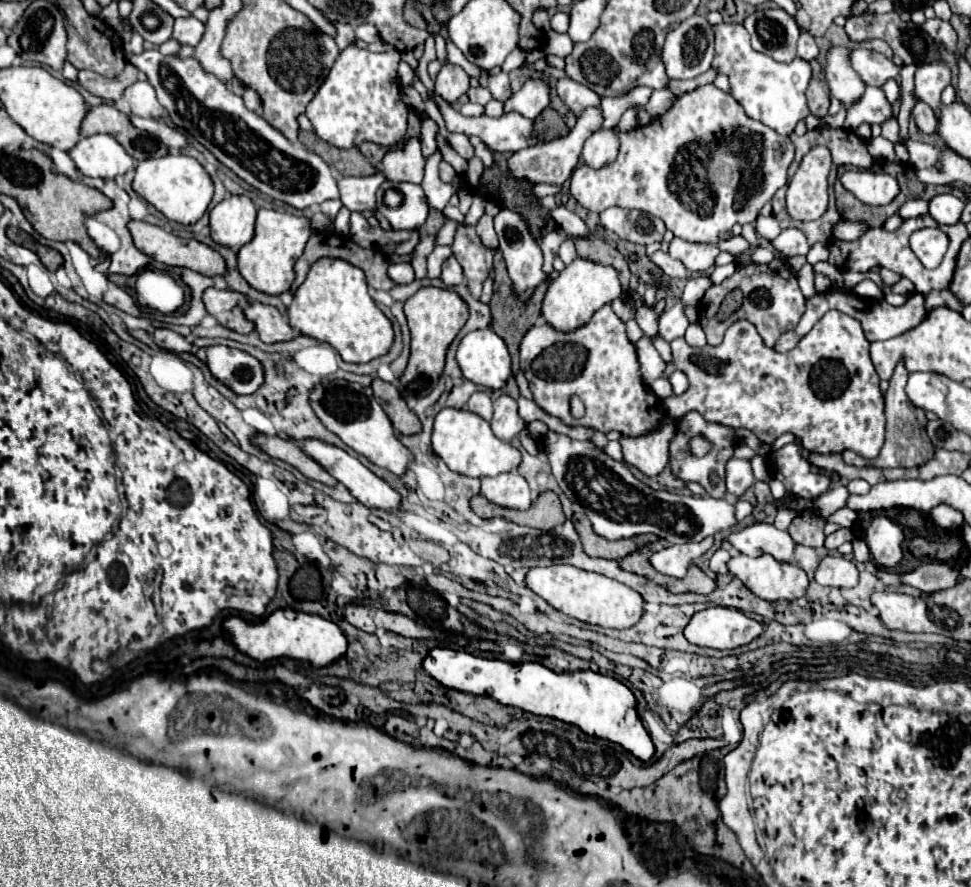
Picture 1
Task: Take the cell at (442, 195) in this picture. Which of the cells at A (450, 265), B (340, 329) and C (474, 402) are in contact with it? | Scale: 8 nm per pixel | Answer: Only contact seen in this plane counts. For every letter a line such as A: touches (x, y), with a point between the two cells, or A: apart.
A: apart
B: apart
C: apart

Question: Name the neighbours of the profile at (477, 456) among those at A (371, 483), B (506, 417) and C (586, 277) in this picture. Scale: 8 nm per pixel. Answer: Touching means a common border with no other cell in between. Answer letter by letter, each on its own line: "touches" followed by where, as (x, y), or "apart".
A: apart
B: touches (496, 435)
C: apart

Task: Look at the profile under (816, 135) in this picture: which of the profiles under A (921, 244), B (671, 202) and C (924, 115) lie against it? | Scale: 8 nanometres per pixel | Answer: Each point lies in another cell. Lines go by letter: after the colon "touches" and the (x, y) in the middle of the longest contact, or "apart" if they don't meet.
A: apart
B: touches (793, 156)
C: apart

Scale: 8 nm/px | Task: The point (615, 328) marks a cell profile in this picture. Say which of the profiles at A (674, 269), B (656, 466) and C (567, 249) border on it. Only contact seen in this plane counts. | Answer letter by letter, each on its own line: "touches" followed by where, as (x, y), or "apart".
A: apart
B: touches (647, 433)
C: apart

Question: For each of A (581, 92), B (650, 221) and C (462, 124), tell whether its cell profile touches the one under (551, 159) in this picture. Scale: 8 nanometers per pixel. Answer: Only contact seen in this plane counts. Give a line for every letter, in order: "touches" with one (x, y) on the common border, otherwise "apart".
A: touches (587, 107)
B: apart
C: touches (525, 147)

